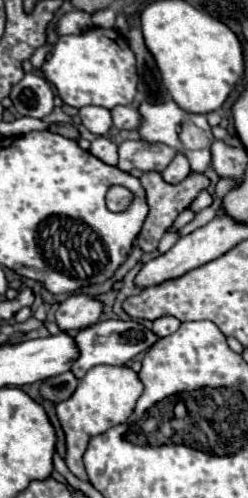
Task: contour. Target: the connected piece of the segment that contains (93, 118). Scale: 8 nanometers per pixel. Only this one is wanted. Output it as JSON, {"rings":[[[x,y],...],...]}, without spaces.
{"rings":[[[84,106],[80,108],[82,124],[96,136],[106,136],[112,128],[112,114],[100,106]]]}

